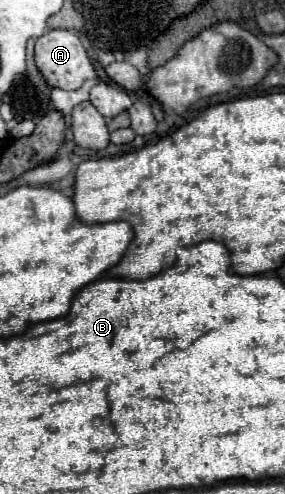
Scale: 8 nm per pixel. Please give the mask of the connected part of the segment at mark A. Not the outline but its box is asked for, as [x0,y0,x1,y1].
[36,29,98,89]

